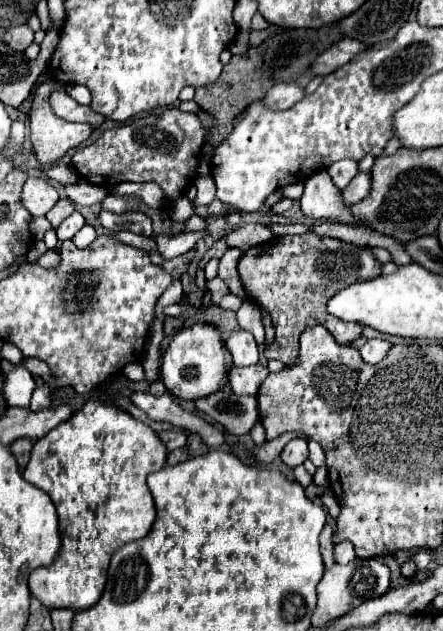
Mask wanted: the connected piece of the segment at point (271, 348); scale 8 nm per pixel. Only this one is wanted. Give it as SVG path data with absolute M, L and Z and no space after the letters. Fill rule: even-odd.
M306 232L302 236L276 236L264 244L246 250L238 262L240 282L248 300L262 306L272 316L272 324L276 328L274 342L268 344L264 350L264 356L268 360L276 358L282 360L286 366L294 366L298 362L300 350L298 338L306 326L322 324L336 338L336 342L344 346L362 336L364 326L330 316L326 304L336 292L352 286L354 282L364 282L380 276L382 264L376 260L372 248L368 246L354 246L348 242L334 242L330 246L324 242L330 240L322 240L312 232ZM316 284L324 284L324 294L312 292Z

